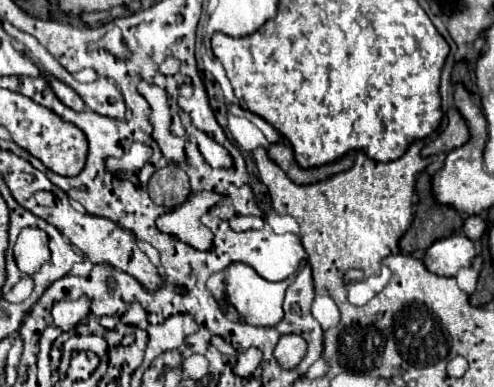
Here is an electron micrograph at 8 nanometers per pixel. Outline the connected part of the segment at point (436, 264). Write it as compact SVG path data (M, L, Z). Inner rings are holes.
M452 234L434 242L424 256L424 264L438 276L456 276L460 268L470 268L476 256L474 244L464 234Z

